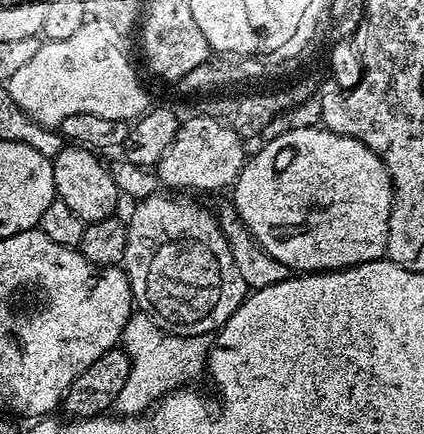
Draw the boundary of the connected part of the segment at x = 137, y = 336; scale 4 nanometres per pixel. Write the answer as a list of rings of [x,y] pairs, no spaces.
[[[144,312],[134,313],[125,325],[123,349],[129,357],[129,375],[123,392],[119,392],[115,406],[122,415],[141,416],[167,394],[188,387],[207,370],[211,342],[208,337],[196,334],[174,334],[157,330],[158,323]]]

